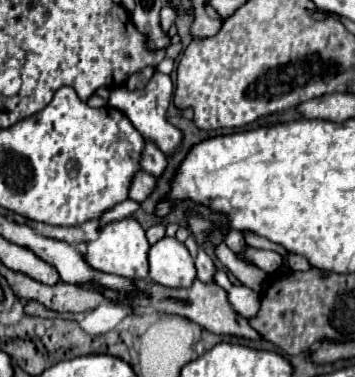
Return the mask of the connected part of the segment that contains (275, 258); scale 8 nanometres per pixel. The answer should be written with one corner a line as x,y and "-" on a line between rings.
248,247
242,259
248,263
254,263
256,267
264,269
266,273
274,273
282,265
282,257
276,251
264,251
264,249
250,249

